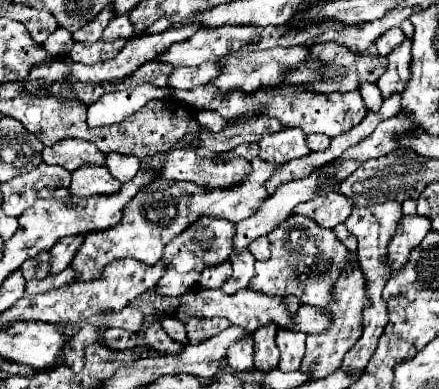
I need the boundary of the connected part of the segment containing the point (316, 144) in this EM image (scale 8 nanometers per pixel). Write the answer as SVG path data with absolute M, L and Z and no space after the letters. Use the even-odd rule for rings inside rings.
M306 135L306 143L308 143L310 151L326 151L330 141L332 139L328 135Z

